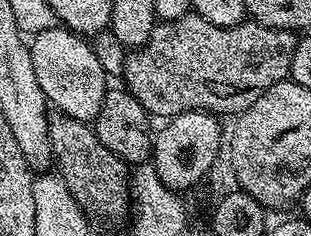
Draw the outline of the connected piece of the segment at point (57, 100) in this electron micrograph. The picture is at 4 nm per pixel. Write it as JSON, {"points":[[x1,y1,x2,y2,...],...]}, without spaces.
{"points":[[57,25,31,36,30,50,34,77,38,77,38,85,42,85,42,93,49,104,70,118,95,120,104,100,104,92,110,87,109,76,104,74,95,46,87,38,74,35,67,27]]}

